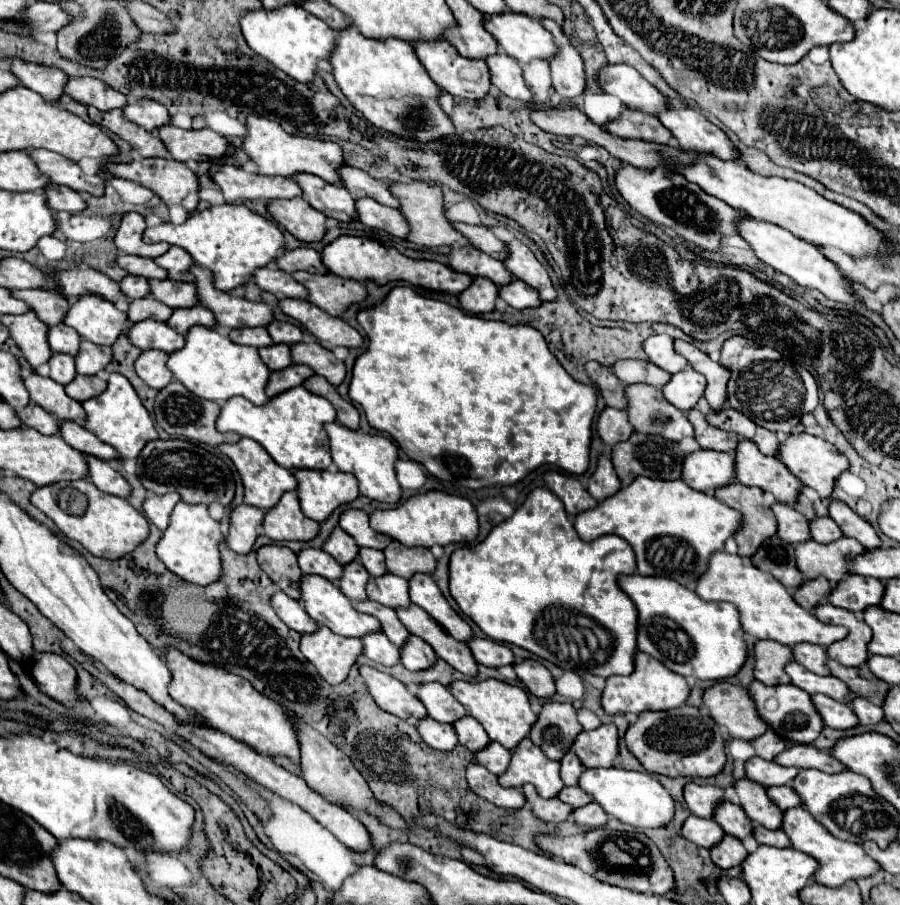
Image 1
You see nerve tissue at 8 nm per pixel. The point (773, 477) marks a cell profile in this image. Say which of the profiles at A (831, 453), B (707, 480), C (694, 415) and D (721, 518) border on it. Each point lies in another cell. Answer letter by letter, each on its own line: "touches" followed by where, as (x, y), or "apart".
A: touches (789, 471)
B: touches (733, 464)
C: touches (735, 445)
D: apart

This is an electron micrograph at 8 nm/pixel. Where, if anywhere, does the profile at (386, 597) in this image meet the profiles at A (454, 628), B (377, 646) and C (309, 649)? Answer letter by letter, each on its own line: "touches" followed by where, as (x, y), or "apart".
A: touches (407, 591)
B: apart
C: apart

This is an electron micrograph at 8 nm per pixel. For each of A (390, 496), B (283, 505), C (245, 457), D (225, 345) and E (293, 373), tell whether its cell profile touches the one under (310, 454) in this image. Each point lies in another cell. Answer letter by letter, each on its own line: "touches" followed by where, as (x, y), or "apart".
A: touches (329, 441)
B: apart
C: touches (267, 452)
D: touches (246, 399)
E: touches (284, 390)

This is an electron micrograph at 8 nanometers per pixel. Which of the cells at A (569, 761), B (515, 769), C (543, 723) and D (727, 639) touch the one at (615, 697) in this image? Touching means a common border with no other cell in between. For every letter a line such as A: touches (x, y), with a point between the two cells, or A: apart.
A: apart
B: apart
C: apart
D: touches (662, 664)

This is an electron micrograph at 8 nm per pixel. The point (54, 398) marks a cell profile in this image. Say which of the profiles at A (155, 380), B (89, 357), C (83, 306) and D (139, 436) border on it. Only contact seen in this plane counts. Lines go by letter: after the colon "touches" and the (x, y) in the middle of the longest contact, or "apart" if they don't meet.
A: apart
B: apart
C: apart
D: touches (84, 413)

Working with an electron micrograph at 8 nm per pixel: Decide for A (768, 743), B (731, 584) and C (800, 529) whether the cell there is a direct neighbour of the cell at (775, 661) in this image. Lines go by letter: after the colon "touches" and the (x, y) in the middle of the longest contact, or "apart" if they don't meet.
A: apart
B: touches (774, 641)
C: apart

